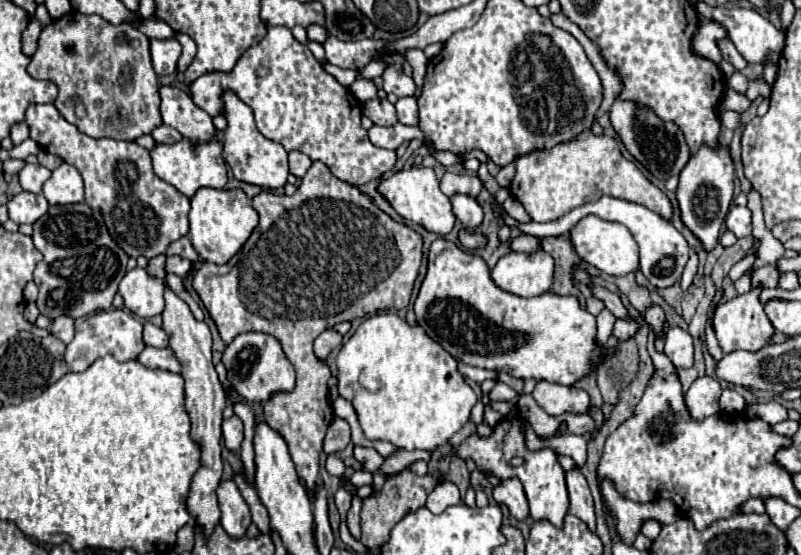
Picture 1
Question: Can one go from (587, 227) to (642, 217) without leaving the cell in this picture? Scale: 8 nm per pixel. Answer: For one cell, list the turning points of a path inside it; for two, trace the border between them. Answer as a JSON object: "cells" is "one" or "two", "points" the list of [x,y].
{"cells":"two","points":[[567,236],[569,231],[588,214],[595,214],[602,218],[602,220],[619,222],[628,228],[638,245],[639,269]]}

